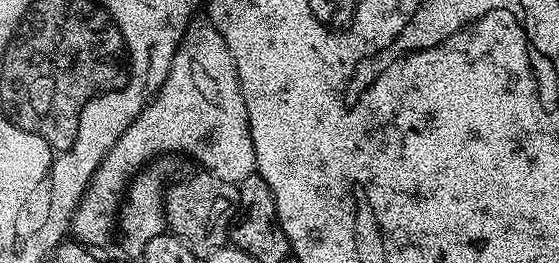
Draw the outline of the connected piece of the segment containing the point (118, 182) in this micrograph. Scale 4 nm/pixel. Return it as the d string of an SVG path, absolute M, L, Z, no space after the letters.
M194 19L186 28L163 86L133 119L131 126L123 130L103 162L99 162L69 223L69 232L76 243L97 246L93 244L105 244L112 238L113 215L125 183L136 168L143 167L160 152L186 152L201 163L204 171L226 182L239 182L257 171L255 146L251 142L247 106L243 102L235 58L231 58L223 34L219 34L208 19Z

